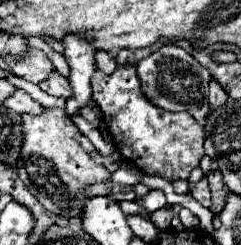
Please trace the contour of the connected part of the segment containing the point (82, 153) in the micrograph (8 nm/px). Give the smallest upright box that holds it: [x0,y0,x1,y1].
[16,108,122,220]

